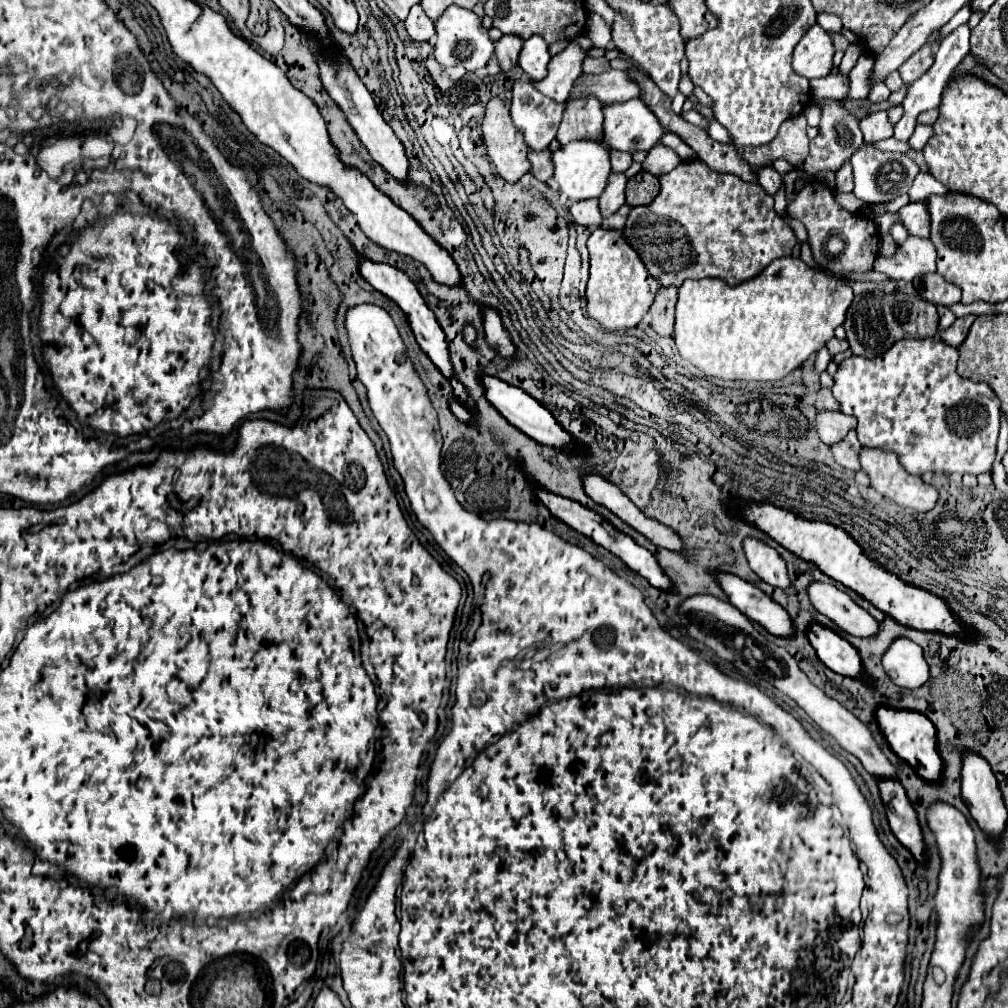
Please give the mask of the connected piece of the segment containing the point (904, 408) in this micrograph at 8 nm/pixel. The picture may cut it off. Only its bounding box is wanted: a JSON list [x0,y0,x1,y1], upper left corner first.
[833,338,1001,476]

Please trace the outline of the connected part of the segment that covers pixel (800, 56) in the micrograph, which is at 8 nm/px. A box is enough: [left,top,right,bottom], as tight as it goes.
[793,26,833,80]

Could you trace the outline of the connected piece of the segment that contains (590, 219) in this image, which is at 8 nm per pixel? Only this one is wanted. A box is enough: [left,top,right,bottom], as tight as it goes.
[571,198,601,230]

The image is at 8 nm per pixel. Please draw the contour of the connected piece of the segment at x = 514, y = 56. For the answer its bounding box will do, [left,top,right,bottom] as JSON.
[495,36,523,70]

